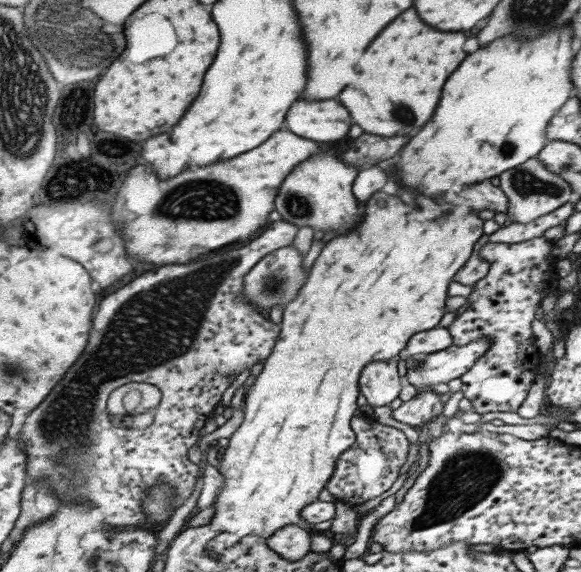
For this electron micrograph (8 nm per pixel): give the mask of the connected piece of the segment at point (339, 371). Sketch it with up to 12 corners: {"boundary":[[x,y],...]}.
{"boundary":[[387,193],[282,307],[209,525],[309,524],[359,373],[437,326],[482,233]]}

